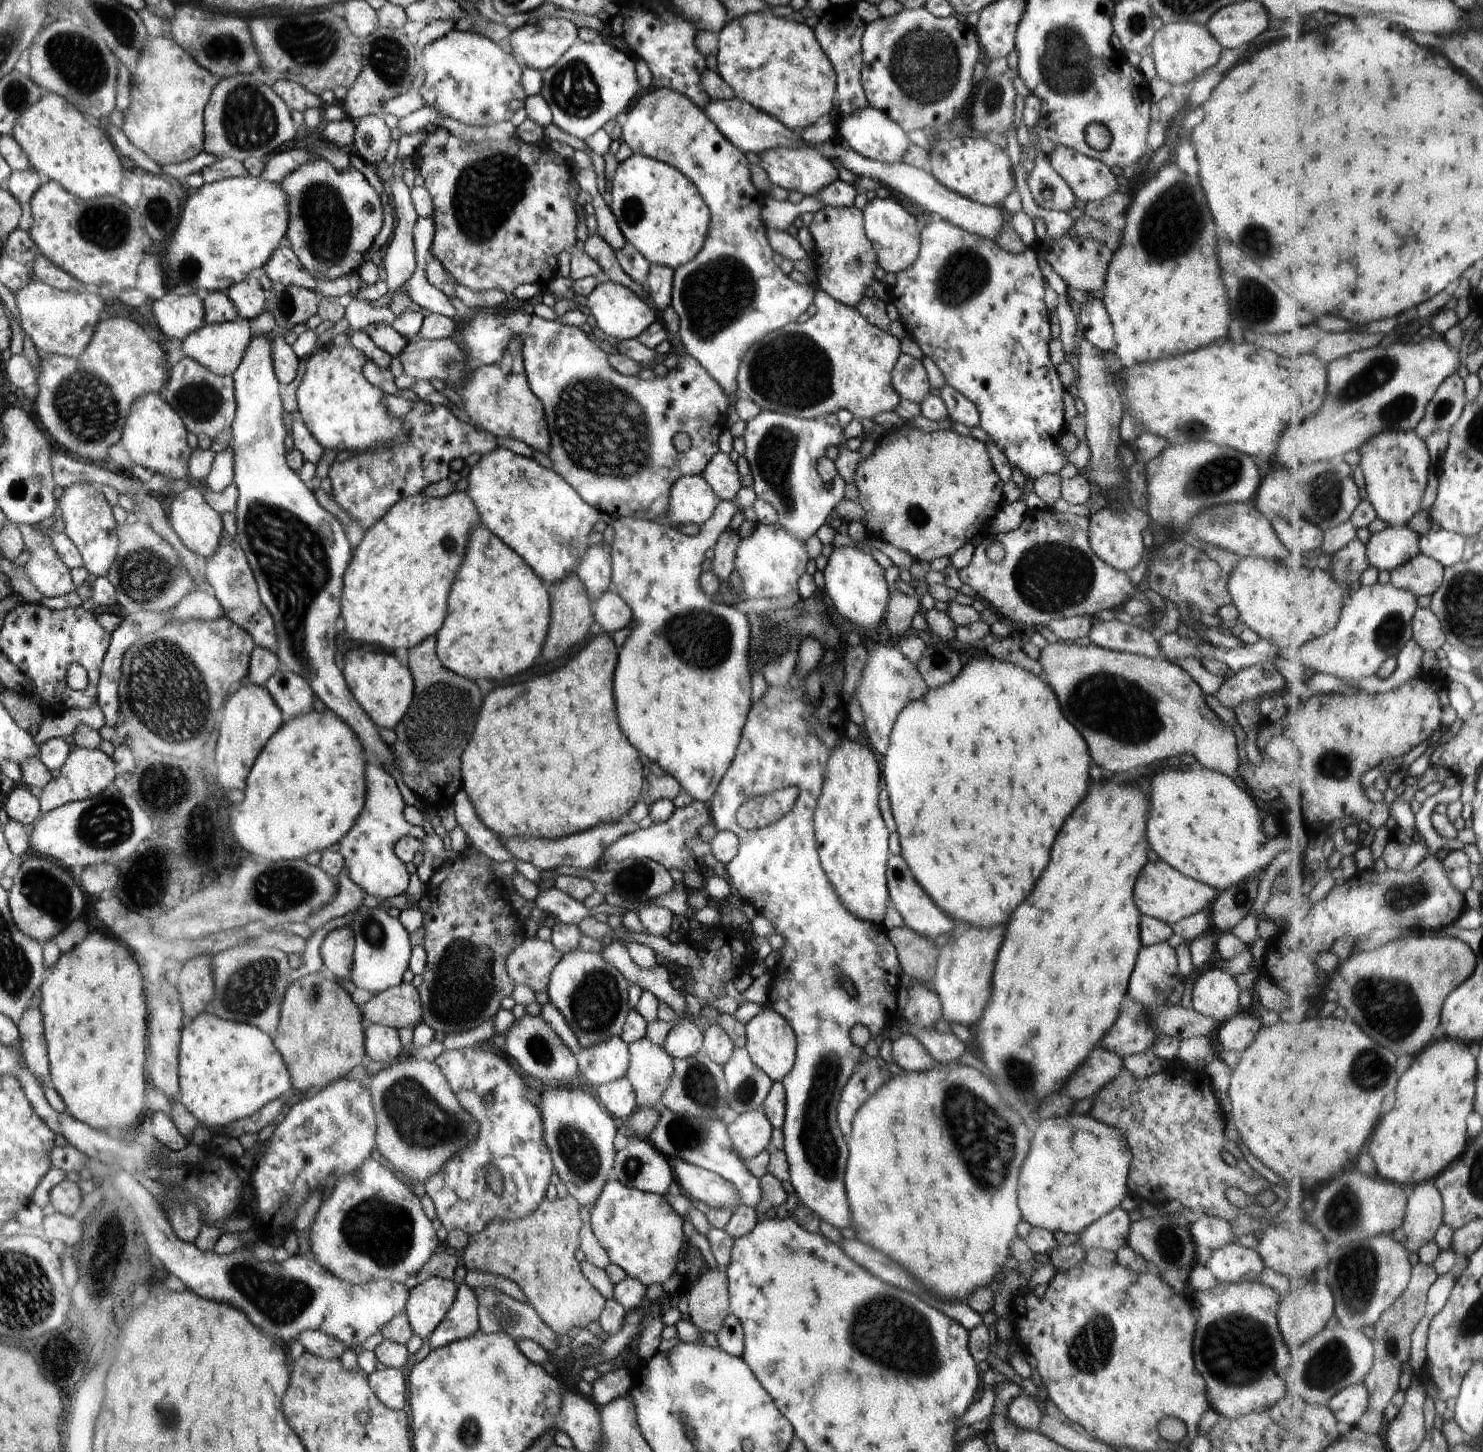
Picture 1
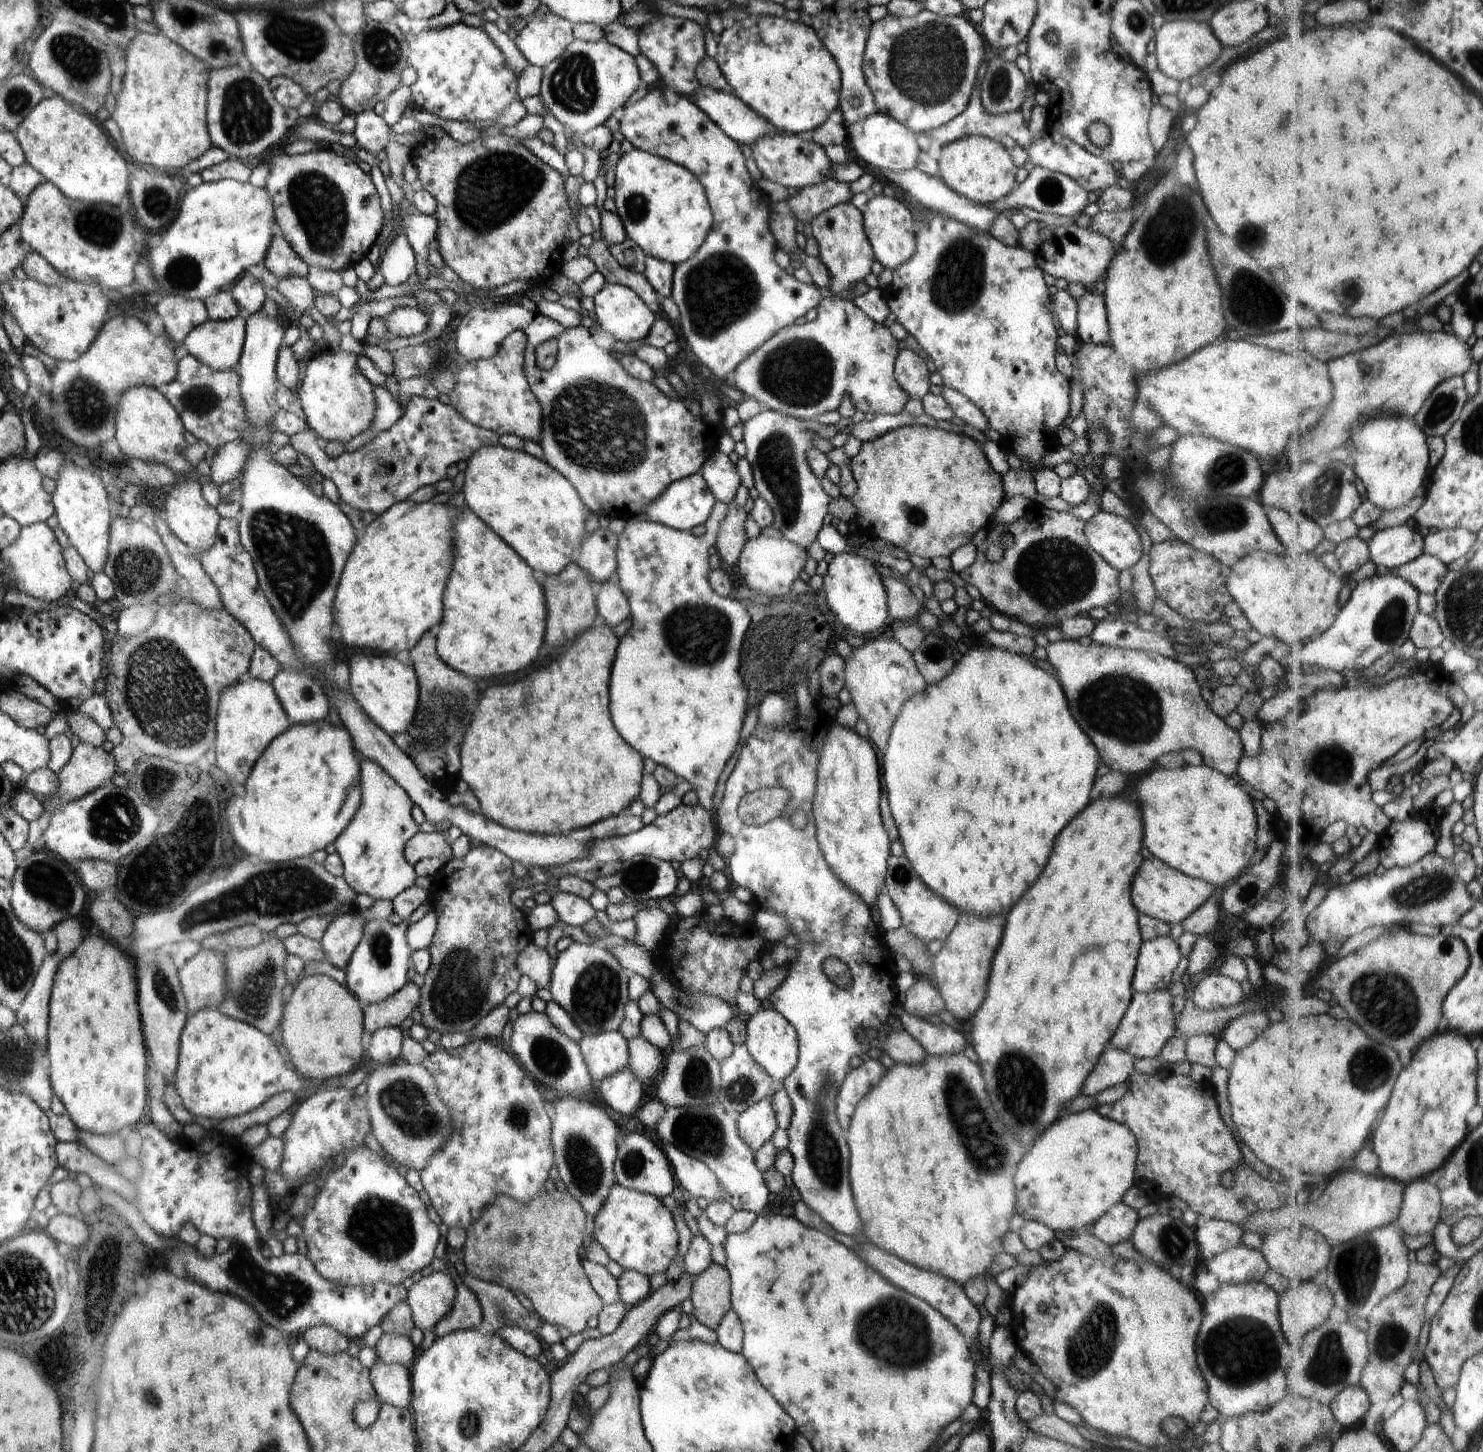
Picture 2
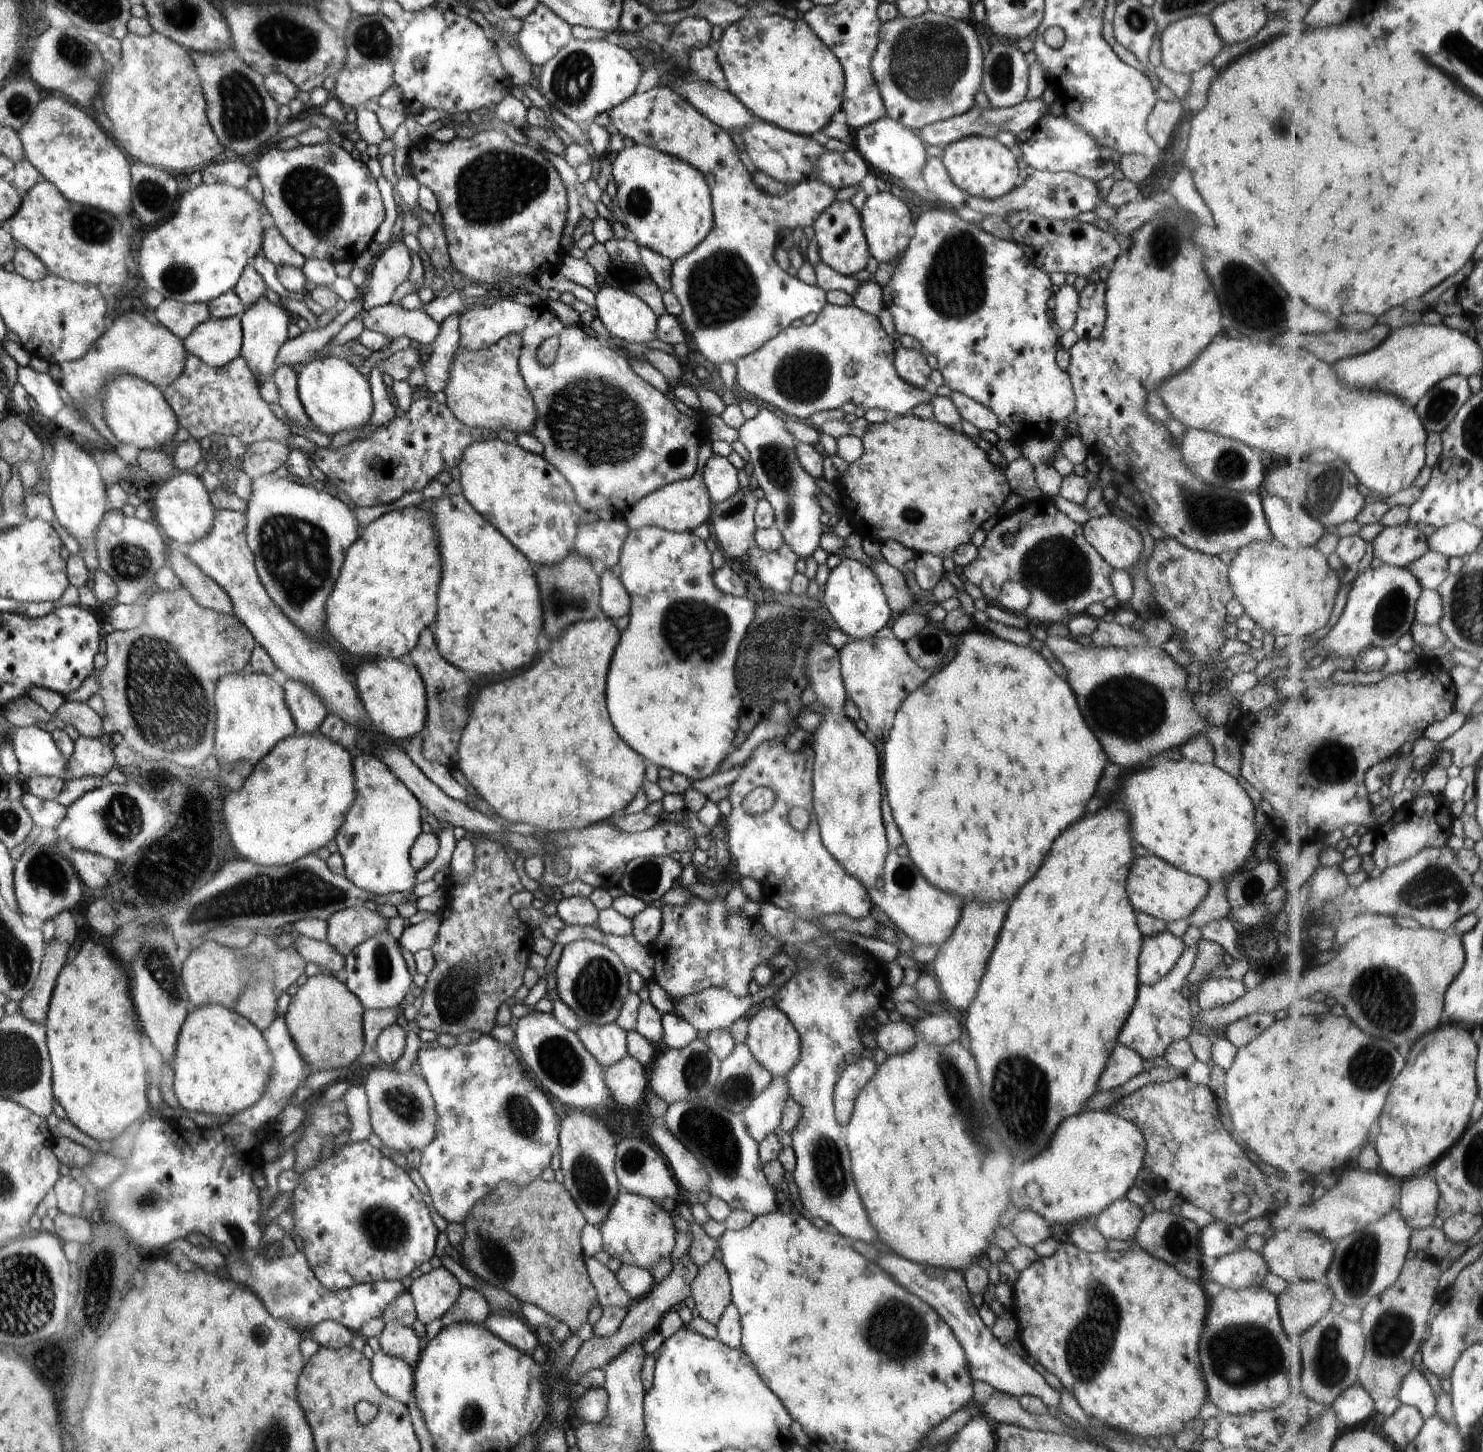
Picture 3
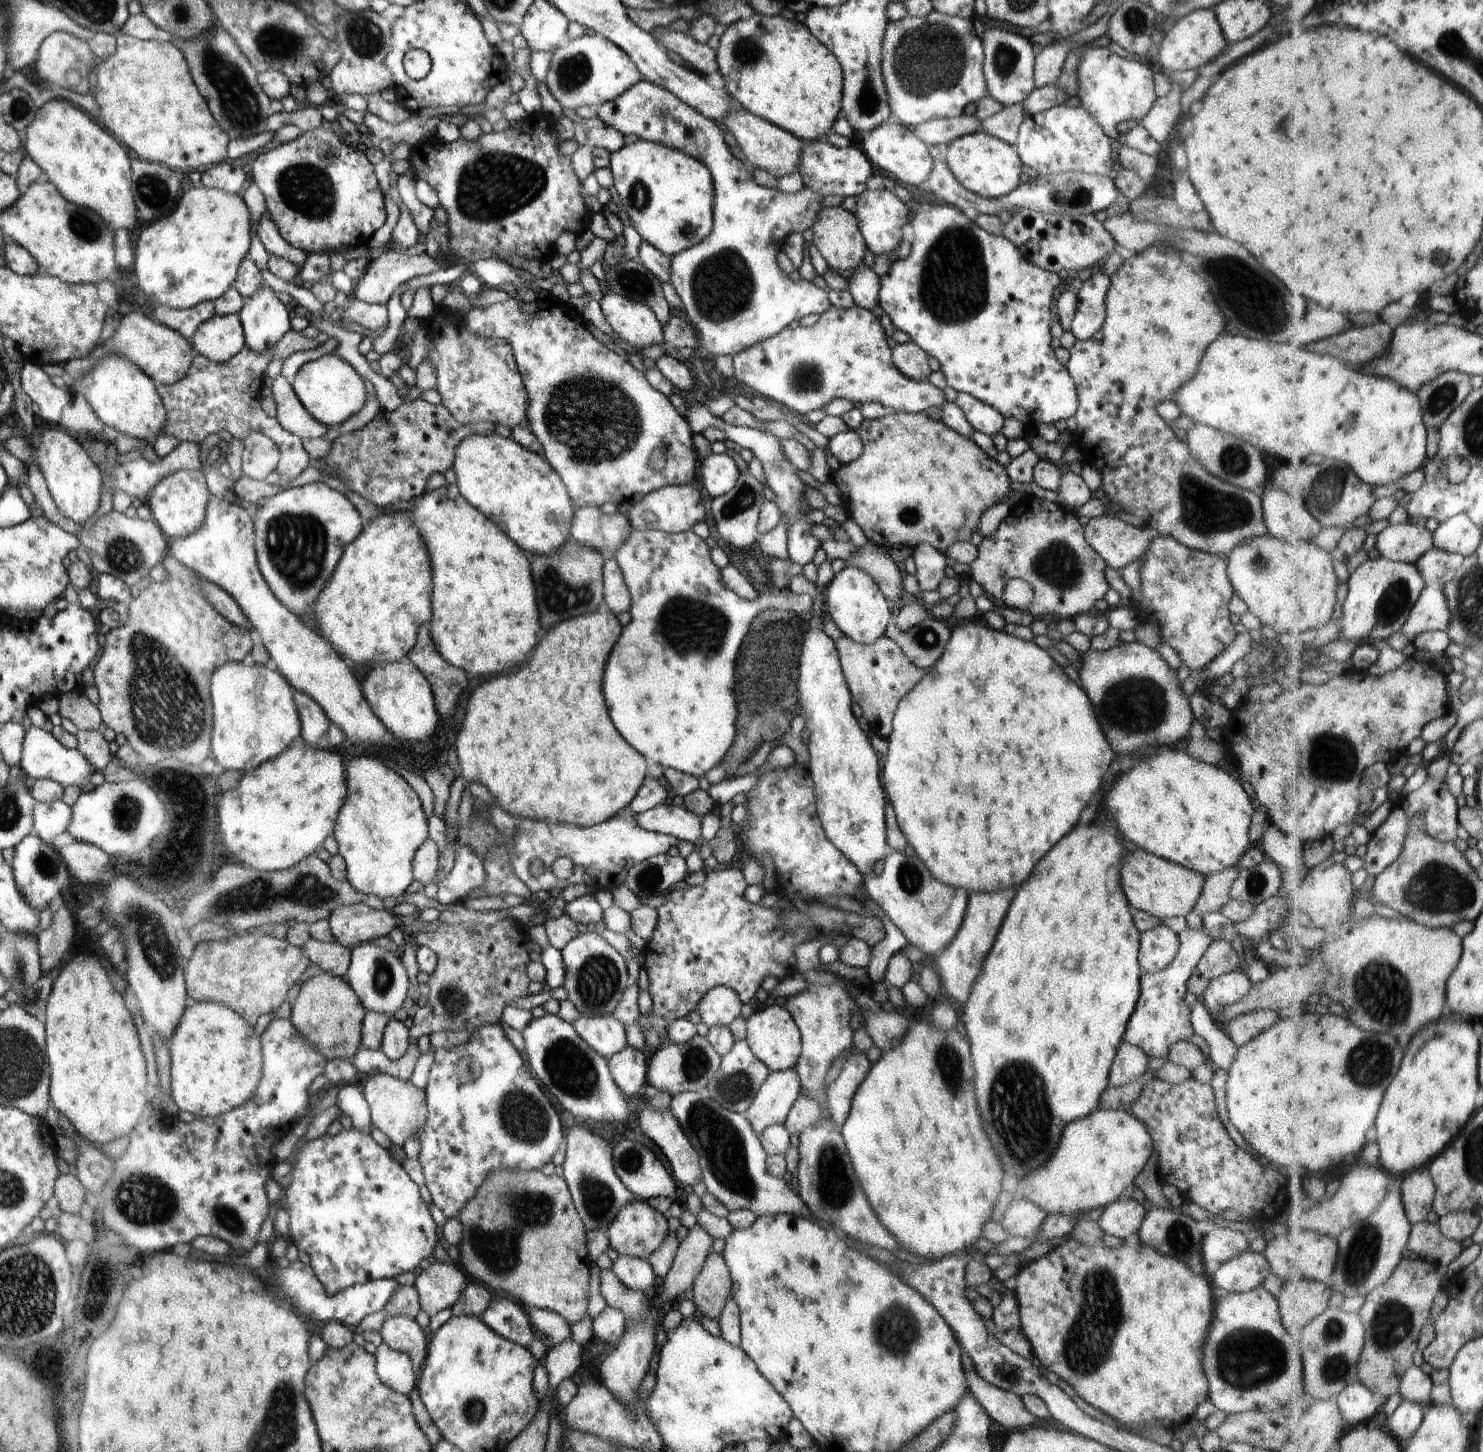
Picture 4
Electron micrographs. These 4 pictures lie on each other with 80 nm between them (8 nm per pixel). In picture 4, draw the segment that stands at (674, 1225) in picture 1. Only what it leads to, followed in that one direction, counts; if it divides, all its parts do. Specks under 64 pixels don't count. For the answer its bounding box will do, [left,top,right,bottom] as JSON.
[606,1199,668,1261]

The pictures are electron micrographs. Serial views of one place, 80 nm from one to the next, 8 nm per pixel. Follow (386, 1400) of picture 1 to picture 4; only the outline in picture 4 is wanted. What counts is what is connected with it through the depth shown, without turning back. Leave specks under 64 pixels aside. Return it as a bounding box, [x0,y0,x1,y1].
[373,1342,418,1397]

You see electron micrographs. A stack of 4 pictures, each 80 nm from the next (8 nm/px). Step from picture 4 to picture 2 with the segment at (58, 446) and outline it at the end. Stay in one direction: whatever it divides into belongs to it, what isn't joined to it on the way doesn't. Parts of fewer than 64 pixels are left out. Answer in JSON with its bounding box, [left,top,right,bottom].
[52,462,112,573]

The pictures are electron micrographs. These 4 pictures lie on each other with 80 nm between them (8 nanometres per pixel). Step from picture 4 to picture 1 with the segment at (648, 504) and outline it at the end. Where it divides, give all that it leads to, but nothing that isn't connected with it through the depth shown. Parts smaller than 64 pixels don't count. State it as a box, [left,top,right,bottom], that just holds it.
[666,475,719,524]

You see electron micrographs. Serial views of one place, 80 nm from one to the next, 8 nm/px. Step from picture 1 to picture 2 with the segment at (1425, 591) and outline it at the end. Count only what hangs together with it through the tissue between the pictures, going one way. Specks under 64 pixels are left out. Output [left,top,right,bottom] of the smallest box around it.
[1394,552,1450,594]

